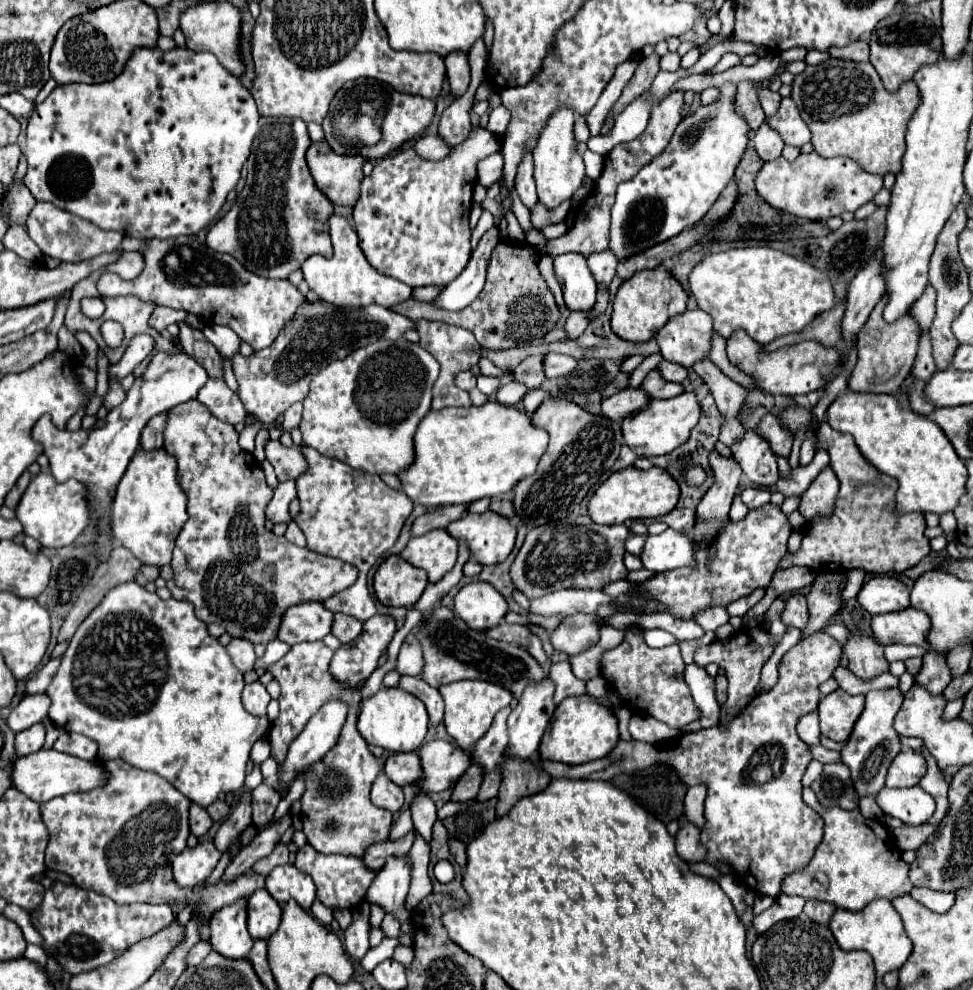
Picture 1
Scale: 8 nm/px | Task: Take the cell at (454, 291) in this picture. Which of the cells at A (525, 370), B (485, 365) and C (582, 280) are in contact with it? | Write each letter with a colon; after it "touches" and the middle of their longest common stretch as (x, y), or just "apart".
A: apart
B: apart
C: apart

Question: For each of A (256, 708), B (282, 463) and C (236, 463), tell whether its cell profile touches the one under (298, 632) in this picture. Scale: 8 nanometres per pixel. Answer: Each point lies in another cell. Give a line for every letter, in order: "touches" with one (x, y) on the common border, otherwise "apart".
A: apart
B: apart
C: touches (294, 605)

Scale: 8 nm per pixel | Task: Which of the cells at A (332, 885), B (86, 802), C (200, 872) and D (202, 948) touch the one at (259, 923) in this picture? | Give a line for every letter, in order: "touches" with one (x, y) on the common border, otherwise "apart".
A: apart
B: touches (255, 890)
C: apart
D: apart

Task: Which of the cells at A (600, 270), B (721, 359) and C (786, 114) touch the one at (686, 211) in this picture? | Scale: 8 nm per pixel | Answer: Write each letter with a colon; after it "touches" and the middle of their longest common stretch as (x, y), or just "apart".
A: touches (612, 256)
B: apart
C: apart

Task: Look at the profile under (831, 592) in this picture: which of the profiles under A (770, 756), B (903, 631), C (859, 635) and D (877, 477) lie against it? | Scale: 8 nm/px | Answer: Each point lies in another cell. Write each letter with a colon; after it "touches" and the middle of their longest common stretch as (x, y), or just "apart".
A: touches (810, 635)
B: apart
C: apart
D: touches (830, 570)

